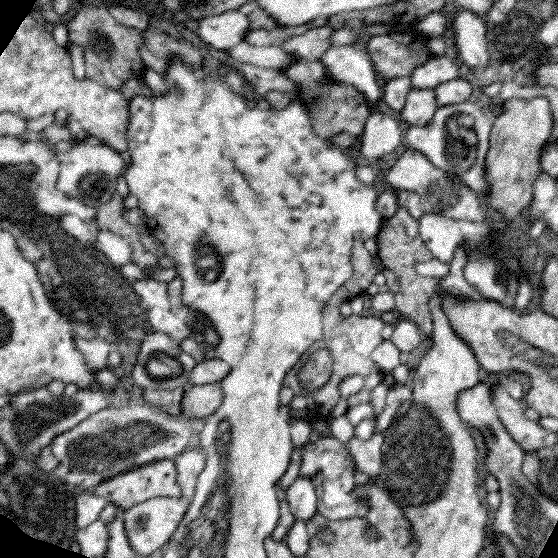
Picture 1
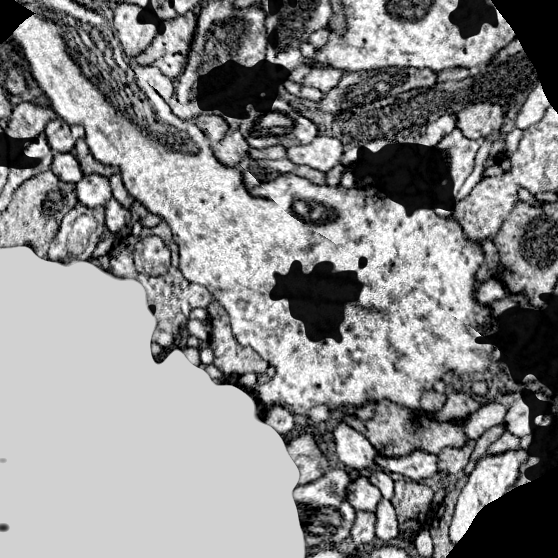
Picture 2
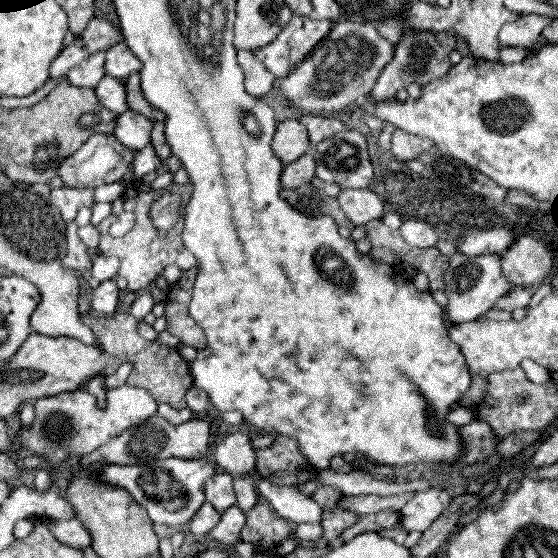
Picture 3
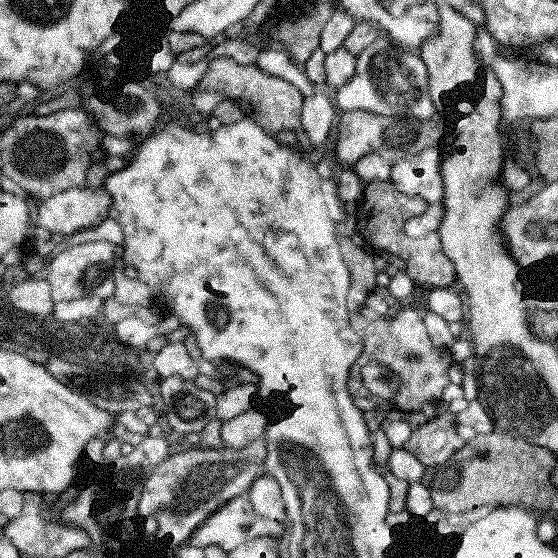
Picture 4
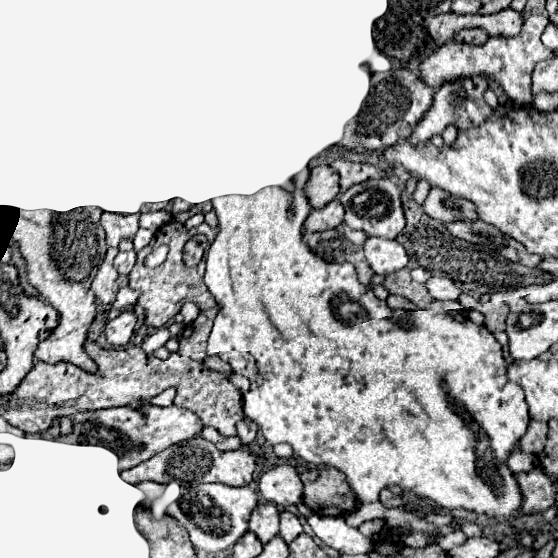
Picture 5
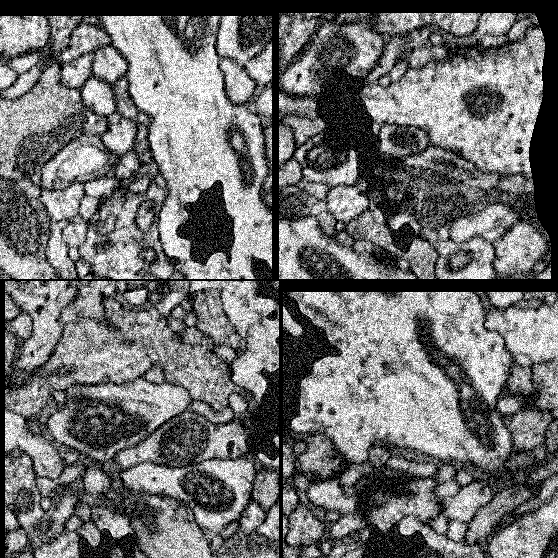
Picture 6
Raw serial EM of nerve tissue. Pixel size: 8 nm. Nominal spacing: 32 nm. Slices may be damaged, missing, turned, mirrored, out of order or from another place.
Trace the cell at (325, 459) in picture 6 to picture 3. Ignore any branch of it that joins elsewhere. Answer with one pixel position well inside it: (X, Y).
(285, 465)

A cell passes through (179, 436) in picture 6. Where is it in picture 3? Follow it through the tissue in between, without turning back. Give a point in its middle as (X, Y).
(152, 440)

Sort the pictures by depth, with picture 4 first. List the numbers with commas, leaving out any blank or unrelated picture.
4, 2, 1, 3, 5, 6

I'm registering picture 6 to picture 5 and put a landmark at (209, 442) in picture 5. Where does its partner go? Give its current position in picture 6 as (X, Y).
(203, 418)

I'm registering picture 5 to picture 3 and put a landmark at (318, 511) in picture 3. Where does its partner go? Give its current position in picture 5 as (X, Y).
(365, 543)

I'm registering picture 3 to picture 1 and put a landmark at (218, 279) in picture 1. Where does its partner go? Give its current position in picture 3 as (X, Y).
(313, 252)

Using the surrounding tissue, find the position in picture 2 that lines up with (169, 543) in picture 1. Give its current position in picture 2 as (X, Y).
(110, 25)

